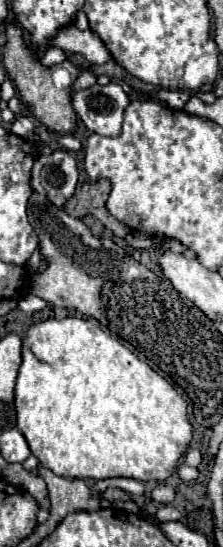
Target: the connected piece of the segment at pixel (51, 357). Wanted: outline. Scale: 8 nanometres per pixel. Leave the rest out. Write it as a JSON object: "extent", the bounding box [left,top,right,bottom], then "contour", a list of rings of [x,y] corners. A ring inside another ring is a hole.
{"extent":[16,318,192,482],"contour":[[[50,318],[40,324],[30,326],[28,336],[24,338],[22,346],[22,366],[18,372],[18,382],[16,382],[16,414],[18,414],[18,430],[24,434],[28,440],[28,446],[32,454],[40,460],[44,468],[50,468],[58,476],[66,478],[90,478],[90,480],[102,480],[102,478],[114,478],[114,476],[124,476],[124,478],[134,478],[140,482],[164,482],[178,466],[180,458],[186,454],[190,440],[192,440],[192,424],[188,420],[188,402],[176,392],[176,388],[156,374],[146,362],[142,362],[138,356],[128,349],[122,341],[105,332],[96,322],[89,318]]]}

